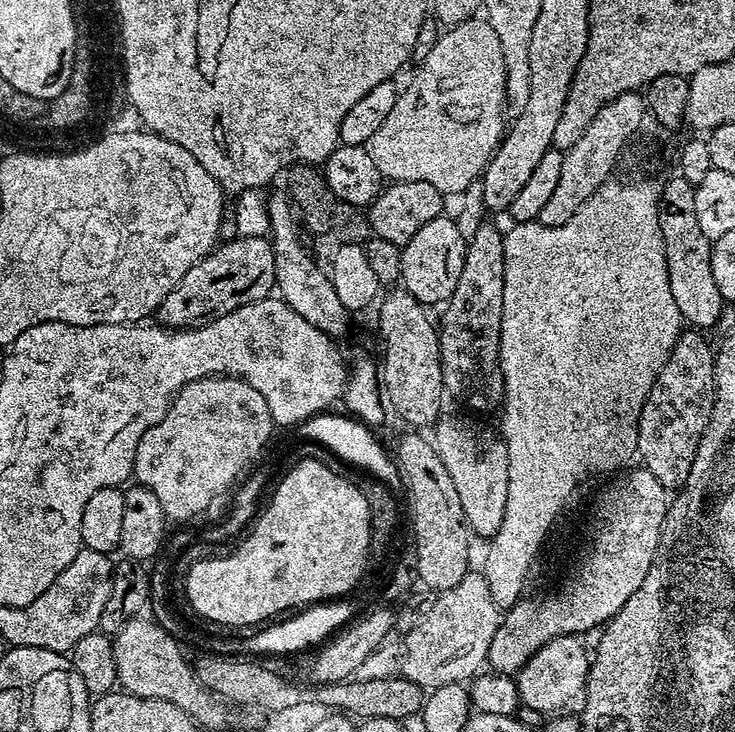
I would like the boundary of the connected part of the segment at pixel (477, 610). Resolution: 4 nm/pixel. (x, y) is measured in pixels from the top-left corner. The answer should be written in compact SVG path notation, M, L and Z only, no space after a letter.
M469 570L458 586L439 593L428 613L413 626L404 640L404 653L399 653L399 675L424 690L447 684L471 681L485 667L490 642L502 619L501 609L490 598L486 578Z

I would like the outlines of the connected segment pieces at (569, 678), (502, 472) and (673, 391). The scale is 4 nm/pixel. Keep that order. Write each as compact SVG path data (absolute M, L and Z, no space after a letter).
M559 636L558 638L554 638L550 642L546 642L543 646L541 646L538 651L529 658L526 663L520 667L519 672L515 673L514 679L516 682L516 690L518 694L520 695L520 704L523 705L523 707L528 707L530 711L532 712L552 712L548 714L556 714L559 713L561 710L567 709L564 708L567 706L568 703L571 702L572 699L579 697L581 693L583 693L587 683L588 683L588 665L590 663L590 652L588 649L588 652L586 649L583 648L582 645L580 645L581 641L577 639L577 637L574 636Z
M441 415L433 427L432 441L457 488L469 529L488 540L497 532L505 517L509 493L509 451L503 437L493 429L491 431L478 424L474 421L477 419L465 417Z
M696 330L681 331L666 366L662 366L640 411L638 438L636 439L636 452L638 457L640 456L639 463L648 468L650 474L654 474L654 478L658 478L658 482L662 482L662 486L669 490L679 490L689 483L690 466L694 462L694 454L698 450L700 439L710 422L712 413L712 403L716 393L714 386L716 353L713 345L708 345L700 336L703 335Z

